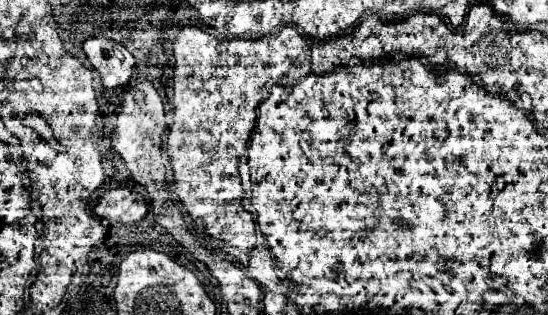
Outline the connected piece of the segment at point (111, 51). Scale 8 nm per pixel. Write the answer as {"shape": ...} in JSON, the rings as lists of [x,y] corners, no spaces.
{"shape":[[[90,37],[84,43],[84,51],[92,63],[92,67],[100,73],[104,87],[116,89],[134,73],[134,57],[126,51],[118,41],[104,39],[104,37]]]}

